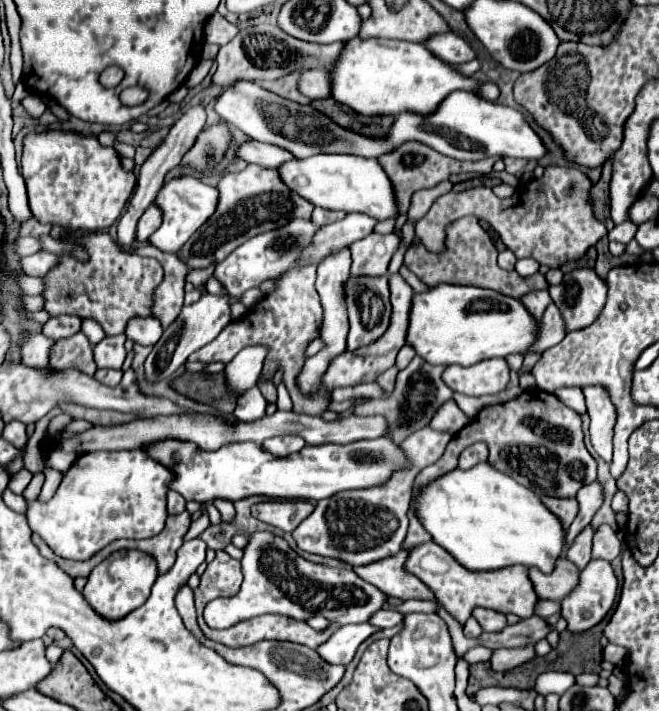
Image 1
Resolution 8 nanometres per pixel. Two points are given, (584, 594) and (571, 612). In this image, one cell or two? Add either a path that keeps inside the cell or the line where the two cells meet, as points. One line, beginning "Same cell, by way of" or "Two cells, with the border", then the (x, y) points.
Same cell, by way of (575, 604)

